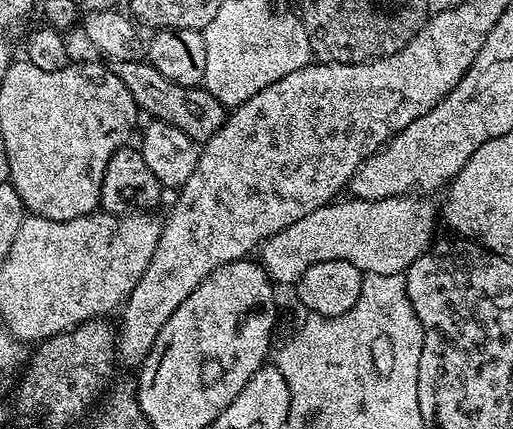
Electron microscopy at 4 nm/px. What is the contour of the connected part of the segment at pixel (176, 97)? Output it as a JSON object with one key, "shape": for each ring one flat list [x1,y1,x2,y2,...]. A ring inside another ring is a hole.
{"shape":[[148,61,114,62,112,68,115,77,127,85,127,93,131,93,138,112,145,114,146,111,150,120,158,119,167,125,175,125,175,129,187,133,187,137,199,145,206,143,225,123,226,107,204,86,175,85,175,81,167,81,167,77,163,77,163,73]]}

